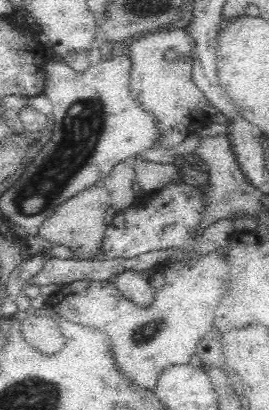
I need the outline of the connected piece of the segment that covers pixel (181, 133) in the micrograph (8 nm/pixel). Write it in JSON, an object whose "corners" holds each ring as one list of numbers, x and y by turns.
{"corners":[[178,29,135,38,129,46,129,94,144,111,154,116,159,131,157,143,166,149,180,145,186,137,199,129,194,117,200,117,200,111,206,105,204,94,192,80,192,58,188,57,193,47,192,37]]}

